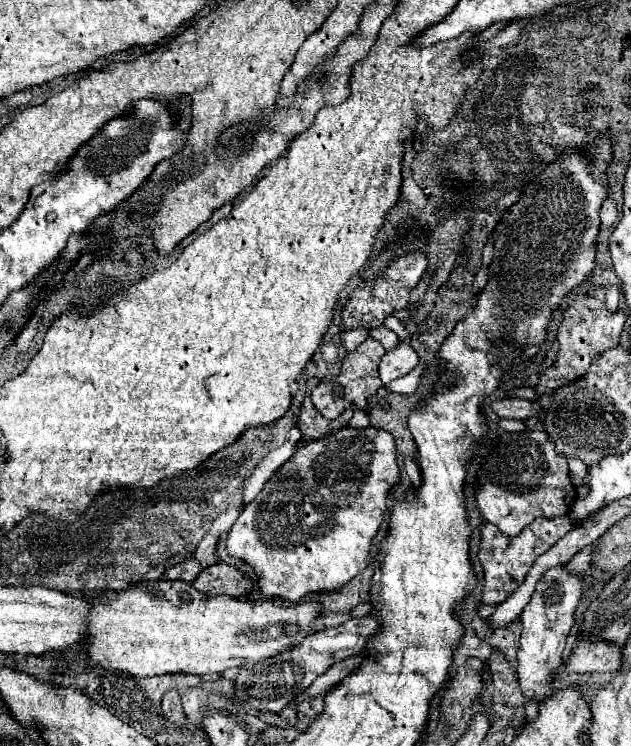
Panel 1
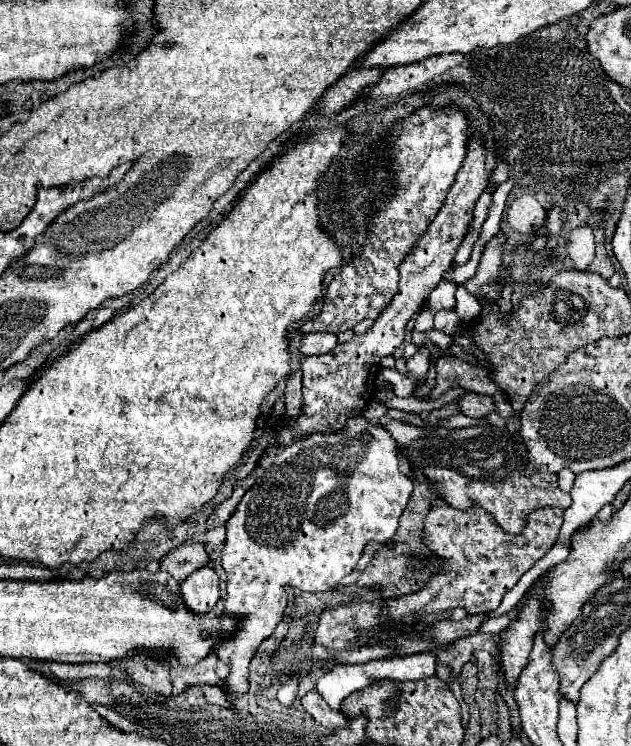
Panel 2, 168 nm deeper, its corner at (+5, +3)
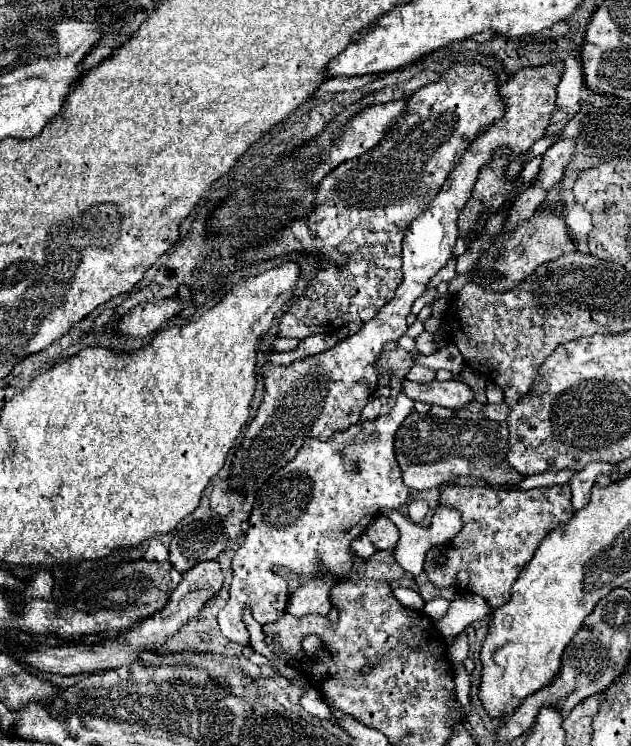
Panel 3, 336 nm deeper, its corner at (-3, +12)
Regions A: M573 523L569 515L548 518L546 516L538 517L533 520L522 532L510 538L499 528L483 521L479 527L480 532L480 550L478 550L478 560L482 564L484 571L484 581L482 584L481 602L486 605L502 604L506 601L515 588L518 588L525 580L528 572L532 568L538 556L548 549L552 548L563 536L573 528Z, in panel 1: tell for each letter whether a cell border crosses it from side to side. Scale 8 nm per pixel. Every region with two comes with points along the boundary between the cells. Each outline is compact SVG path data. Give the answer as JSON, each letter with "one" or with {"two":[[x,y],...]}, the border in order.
{"A":"one"}

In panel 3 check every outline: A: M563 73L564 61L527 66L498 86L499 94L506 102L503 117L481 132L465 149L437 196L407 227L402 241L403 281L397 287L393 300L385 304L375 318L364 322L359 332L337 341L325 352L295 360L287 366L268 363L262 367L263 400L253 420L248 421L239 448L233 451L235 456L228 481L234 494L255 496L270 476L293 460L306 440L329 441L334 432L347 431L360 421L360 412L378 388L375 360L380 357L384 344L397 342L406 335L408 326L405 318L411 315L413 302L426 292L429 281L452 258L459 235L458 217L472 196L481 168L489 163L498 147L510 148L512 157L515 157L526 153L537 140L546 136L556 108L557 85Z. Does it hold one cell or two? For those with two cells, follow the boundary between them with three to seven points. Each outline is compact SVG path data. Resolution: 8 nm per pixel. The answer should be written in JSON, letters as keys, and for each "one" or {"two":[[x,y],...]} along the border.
{"A":"one"}

